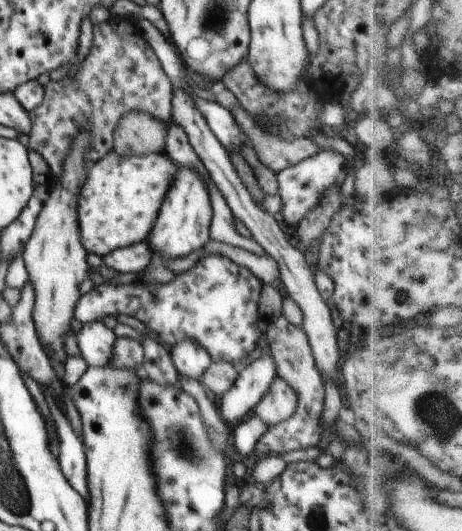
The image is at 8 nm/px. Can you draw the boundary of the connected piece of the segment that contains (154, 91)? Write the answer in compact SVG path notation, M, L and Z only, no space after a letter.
M111 16L108 20L93 25L93 42L89 54L72 79L65 77L59 81L49 81L44 85L44 102L28 112L30 131L28 150L38 152L48 164L52 181L60 180L64 170L64 158L68 158L68 148L80 132L80 128L90 134L90 148L86 152L86 164L93 165L108 152L113 151L116 126L124 115L130 112L150 114L152 118L168 124L165 153L177 165L186 166L200 174L208 182L208 194L212 204L213 218L209 229L211 240L227 243L255 254L266 253L252 238L245 238L234 229L235 217L226 204L216 184L196 151L192 148L186 132L173 123L173 85L164 72L154 50L142 37L135 19Z

